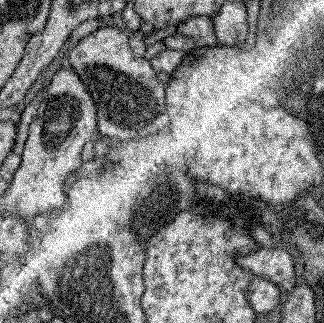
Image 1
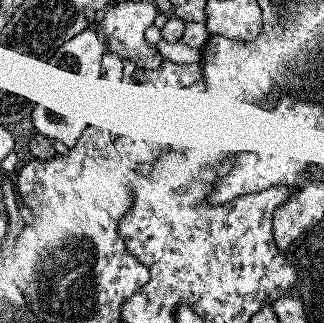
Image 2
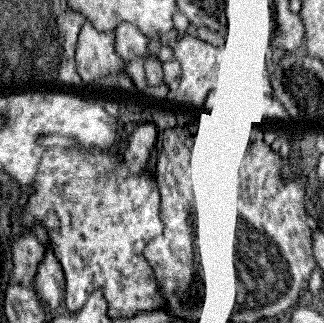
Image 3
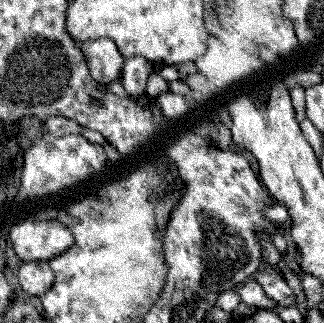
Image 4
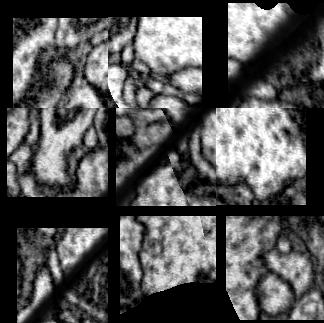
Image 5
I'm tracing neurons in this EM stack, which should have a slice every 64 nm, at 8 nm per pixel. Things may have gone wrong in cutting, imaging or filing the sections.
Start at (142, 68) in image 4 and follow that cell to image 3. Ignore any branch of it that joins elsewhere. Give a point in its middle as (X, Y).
(128, 41)

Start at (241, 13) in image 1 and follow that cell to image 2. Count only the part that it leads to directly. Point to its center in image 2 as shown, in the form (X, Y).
(238, 18)

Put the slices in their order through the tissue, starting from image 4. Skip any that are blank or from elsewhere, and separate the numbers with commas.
4, 1, 5, 3, 2

